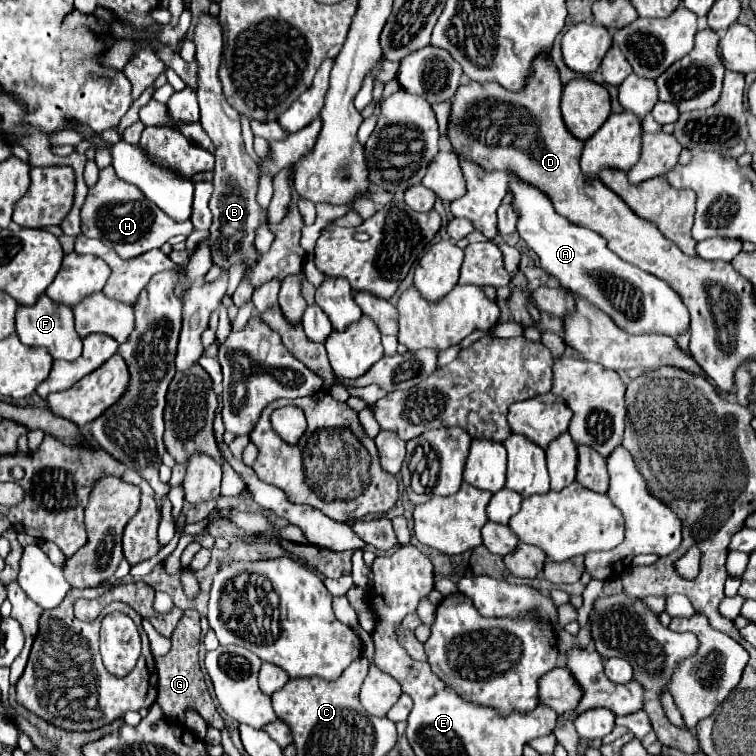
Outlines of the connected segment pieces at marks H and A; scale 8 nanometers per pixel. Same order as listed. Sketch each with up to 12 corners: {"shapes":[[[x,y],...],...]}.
{"shapes":[[[114,168],[82,206],[82,232],[124,260],[192,232]],[[510,176],[520,238],[628,334],[688,332],[664,280]]]}

